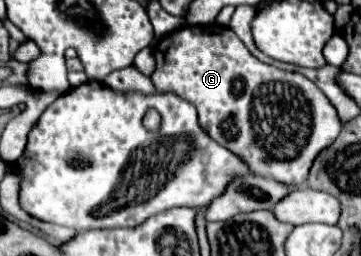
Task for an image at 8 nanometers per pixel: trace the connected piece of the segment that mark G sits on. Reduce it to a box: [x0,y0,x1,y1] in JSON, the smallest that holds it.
[152,25,342,187]

